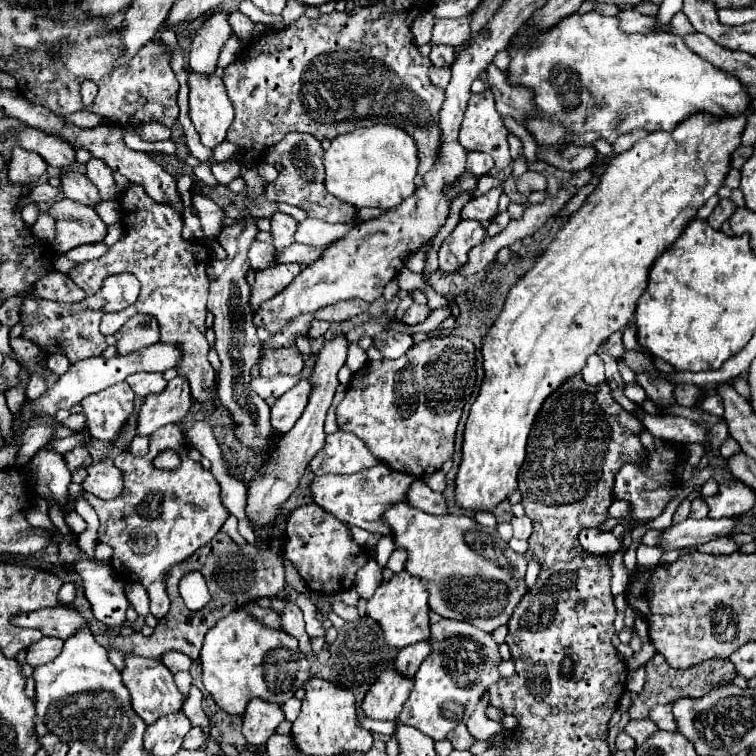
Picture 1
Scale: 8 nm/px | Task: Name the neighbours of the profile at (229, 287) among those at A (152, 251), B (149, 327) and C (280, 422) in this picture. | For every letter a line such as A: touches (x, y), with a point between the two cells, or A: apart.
A: touches (209, 283)
B: apart
C: touches (269, 419)

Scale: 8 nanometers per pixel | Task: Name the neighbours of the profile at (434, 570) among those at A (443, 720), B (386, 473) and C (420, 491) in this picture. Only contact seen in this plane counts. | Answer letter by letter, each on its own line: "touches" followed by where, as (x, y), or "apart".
A: touches (469, 622)
B: touches (384, 512)
C: touches (424, 510)

